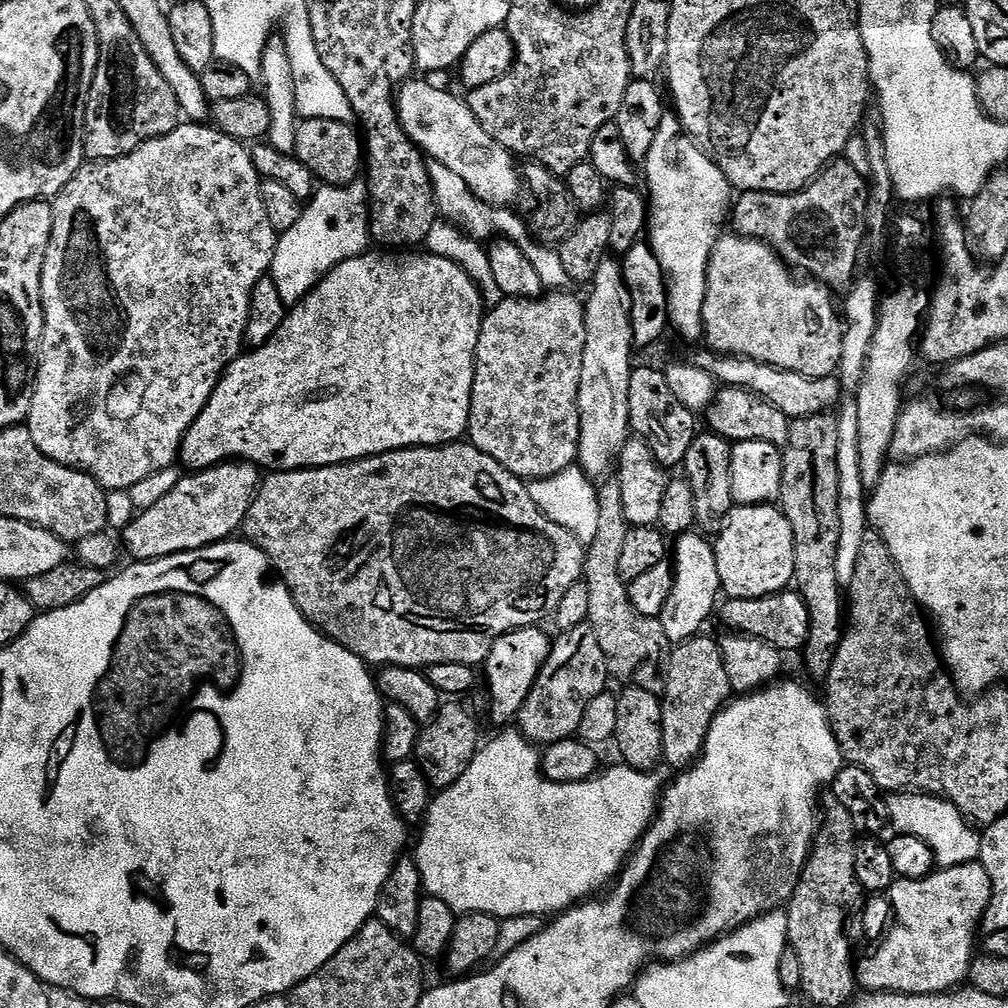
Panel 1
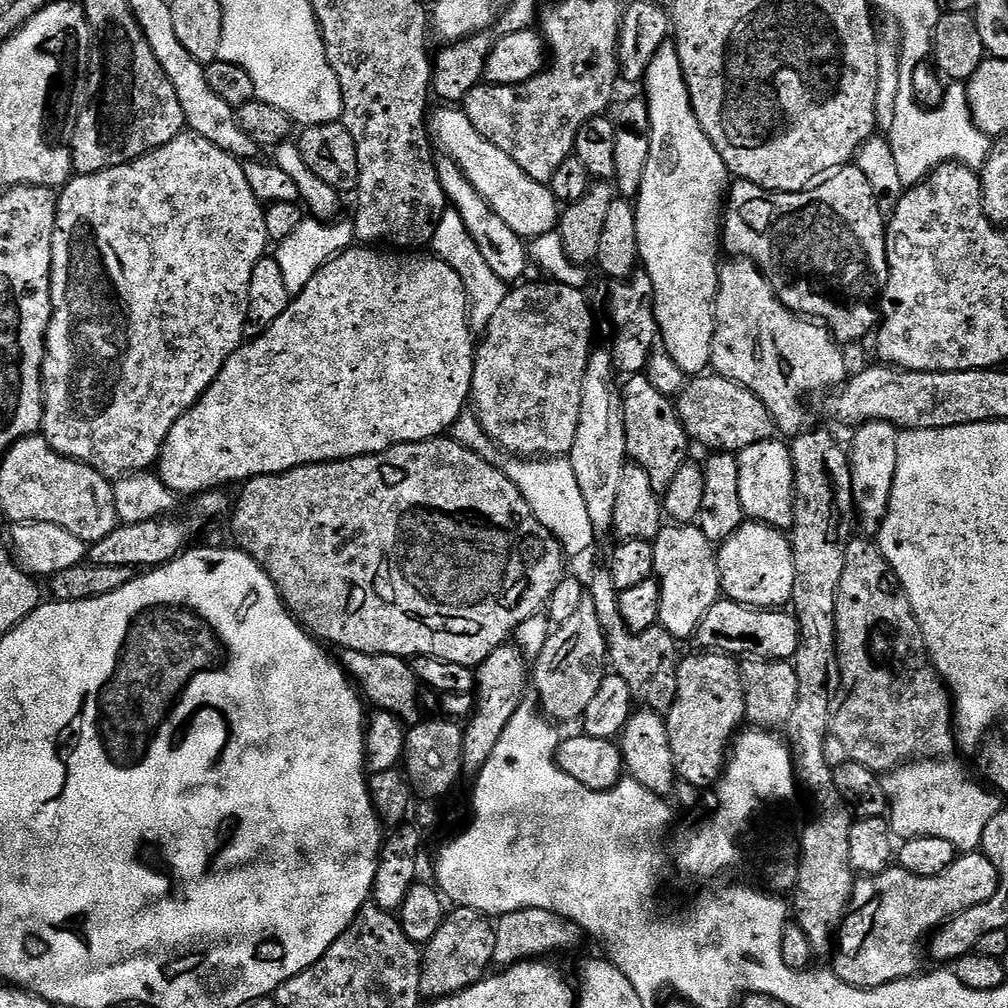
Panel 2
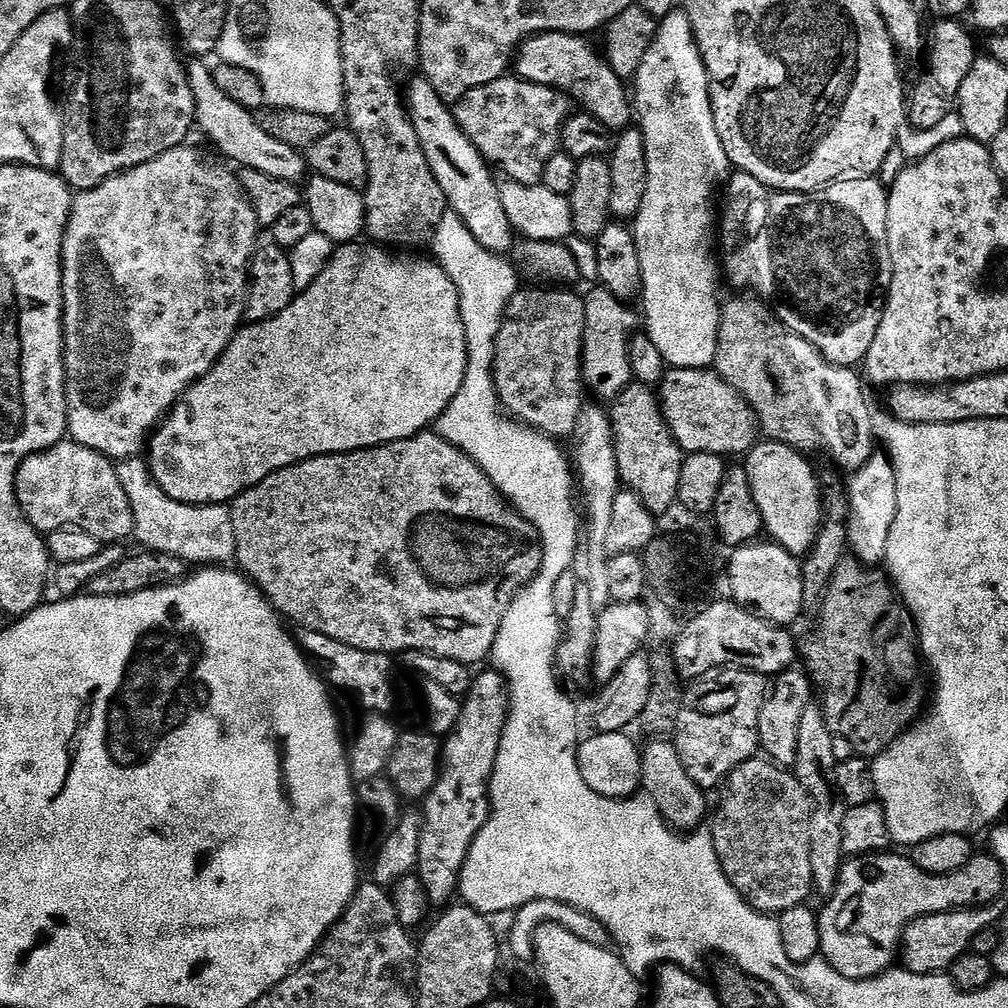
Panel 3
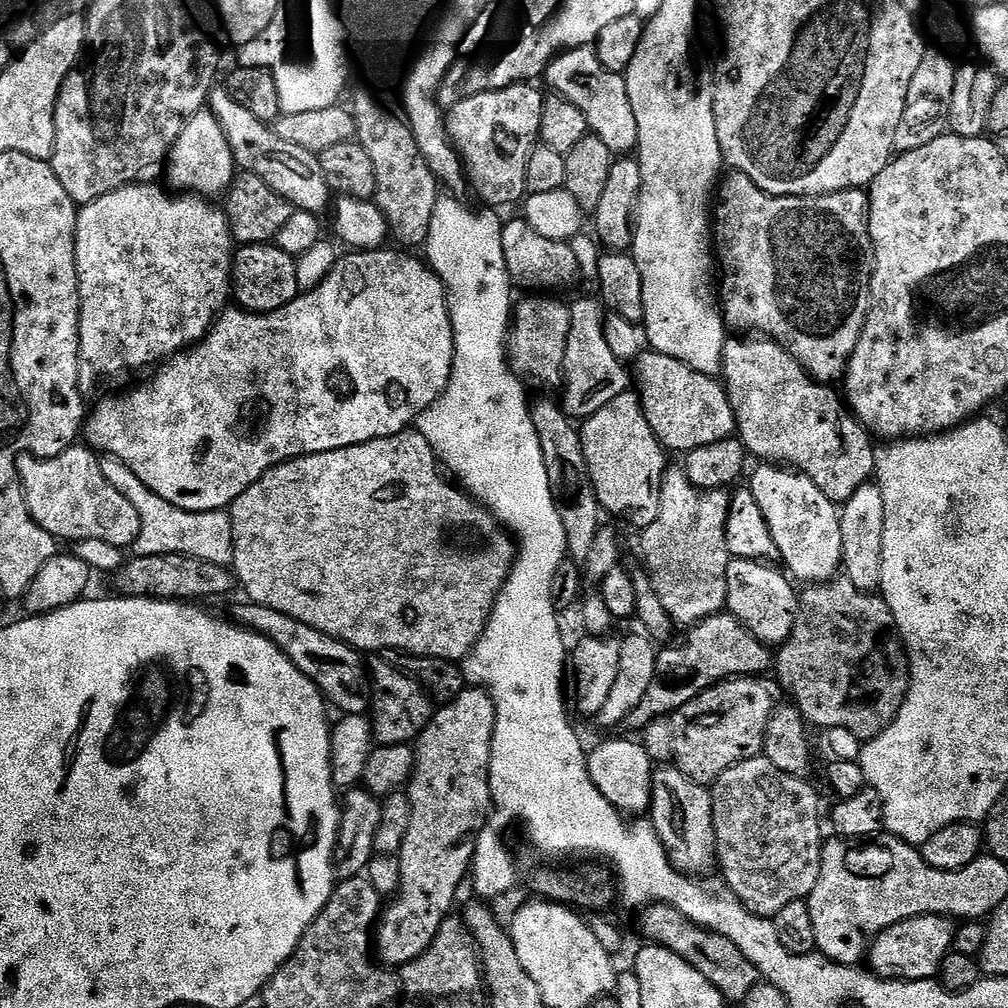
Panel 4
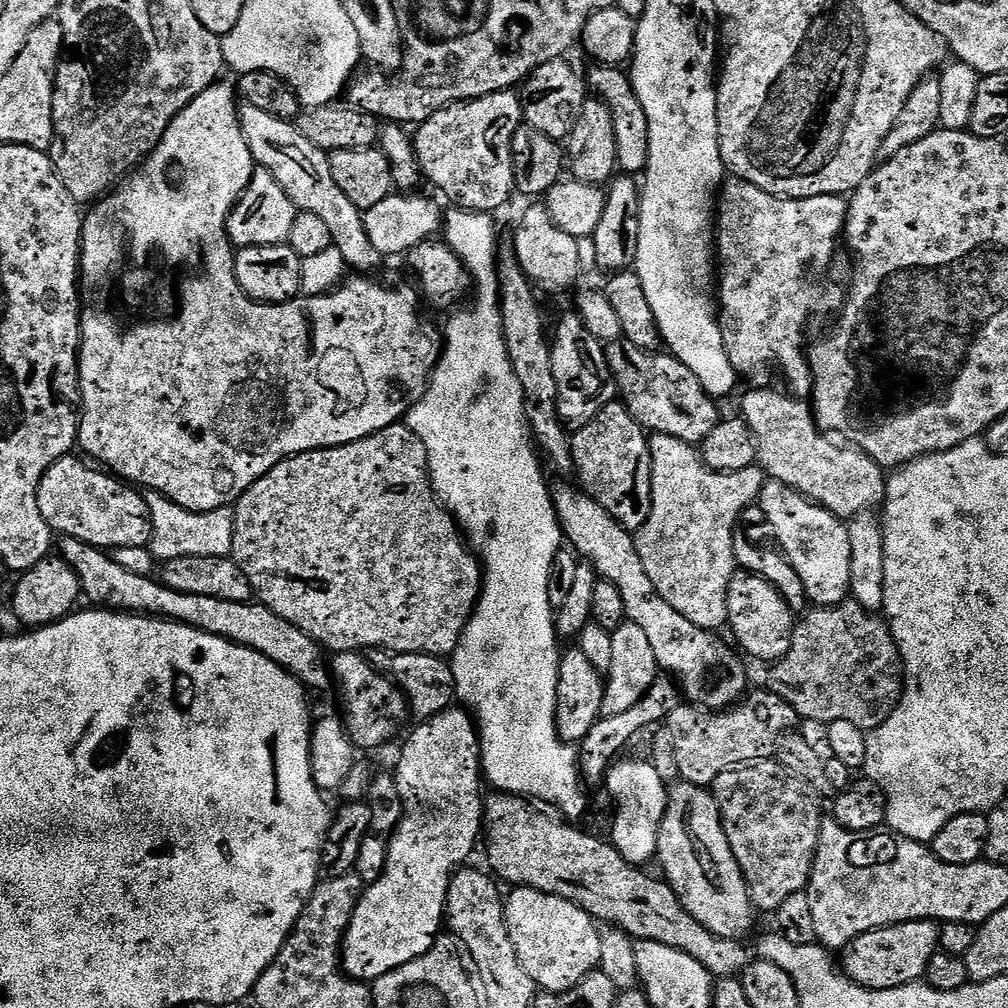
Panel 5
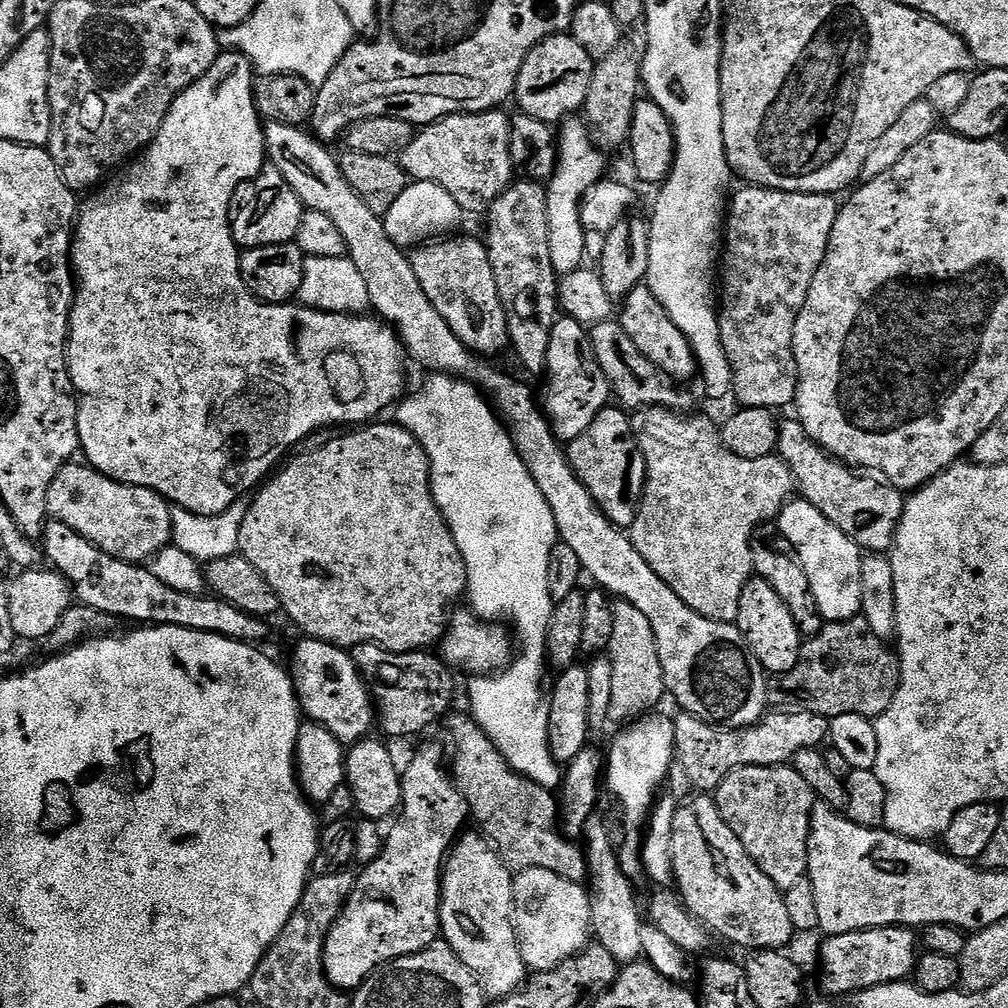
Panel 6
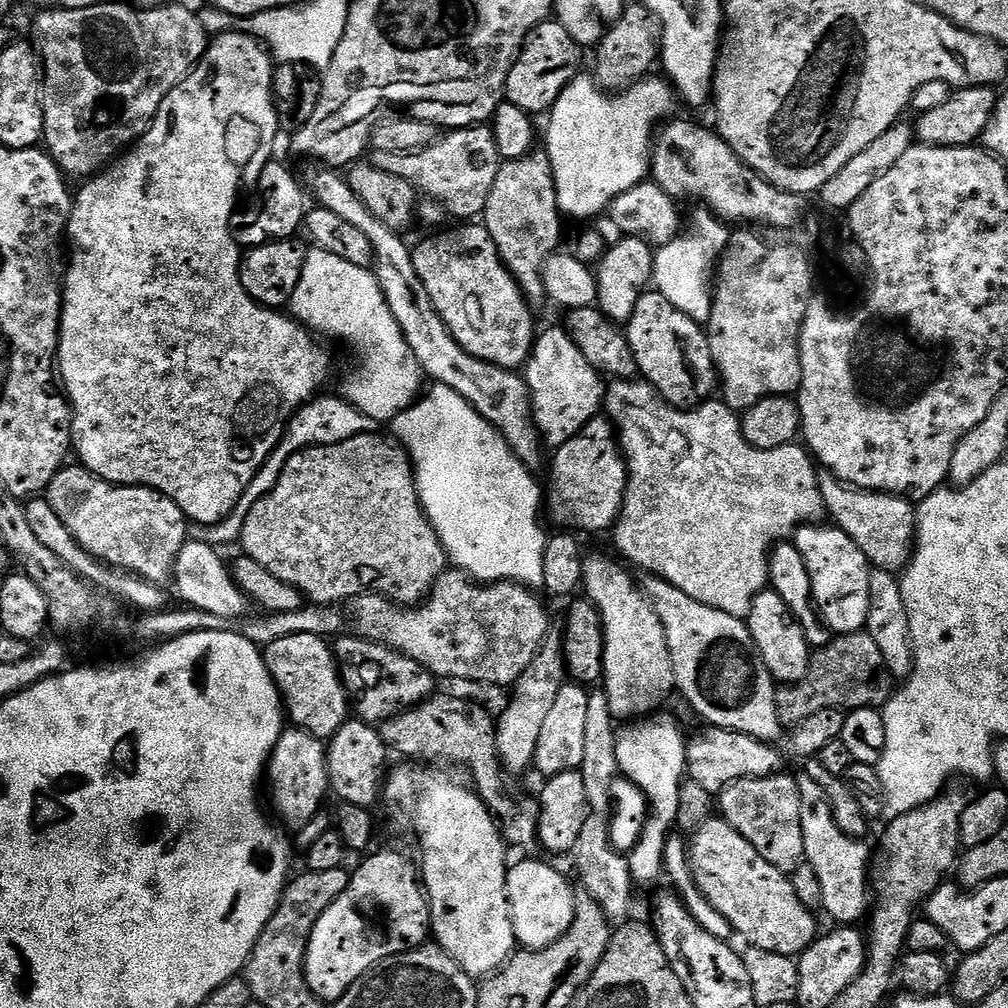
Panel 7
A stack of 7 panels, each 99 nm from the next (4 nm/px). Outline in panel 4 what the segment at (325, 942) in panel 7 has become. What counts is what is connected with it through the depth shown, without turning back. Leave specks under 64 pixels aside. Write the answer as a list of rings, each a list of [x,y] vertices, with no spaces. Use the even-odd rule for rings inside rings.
[[[466,686],[462,694],[458,694],[458,698],[447,701],[437,711],[430,726],[415,741],[416,768],[406,789],[412,817],[406,842],[398,853],[402,866],[402,882],[395,896],[387,901],[386,907],[381,911],[374,929],[374,952],[385,965],[408,964],[431,946],[442,922],[453,911],[452,903],[460,892],[460,883],[469,879],[476,843],[485,828],[489,827],[490,813],[493,811],[488,767],[492,757],[495,725],[496,707],[490,694],[482,687]]]

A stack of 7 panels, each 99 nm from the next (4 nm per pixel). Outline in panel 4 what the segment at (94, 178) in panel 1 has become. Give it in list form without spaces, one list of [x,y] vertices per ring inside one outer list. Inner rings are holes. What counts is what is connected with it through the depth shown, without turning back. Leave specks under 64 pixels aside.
[[[144,183],[127,184],[118,190],[110,190],[110,194],[94,198],[94,202],[83,205],[76,213],[76,269],[80,291],[80,391],[85,394],[91,394],[103,380],[120,380],[131,372],[140,372],[148,367],[151,369],[171,360],[176,353],[199,344],[212,329],[216,317],[230,304],[234,237],[227,211],[199,194],[173,194],[167,187],[164,189],[156,184]]]

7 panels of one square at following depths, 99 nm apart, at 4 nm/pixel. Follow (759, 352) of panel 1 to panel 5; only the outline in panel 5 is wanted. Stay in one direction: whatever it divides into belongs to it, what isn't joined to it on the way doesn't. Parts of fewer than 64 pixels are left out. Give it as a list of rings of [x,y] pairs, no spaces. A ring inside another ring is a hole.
[[[756,388],[744,396],[742,419],[750,426],[752,436],[756,439],[756,458],[759,467],[763,468],[775,483],[784,484],[787,488],[802,493],[806,499],[814,501],[832,515],[841,518],[860,516],[863,512],[872,512],[883,505],[885,469],[855,444],[848,443],[839,435],[825,434],[816,423],[816,414],[807,399],[795,394],[787,396],[786,393],[775,392],[772,388]]]

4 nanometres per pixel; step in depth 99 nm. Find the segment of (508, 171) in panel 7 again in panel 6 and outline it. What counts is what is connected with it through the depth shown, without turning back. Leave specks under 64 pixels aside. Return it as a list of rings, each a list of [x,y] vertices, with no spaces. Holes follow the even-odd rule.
[[[520,178],[486,209],[488,236],[486,247],[490,258],[490,270],[494,270],[494,282],[498,286],[498,298],[507,314],[509,345],[515,350],[523,366],[532,374],[541,375],[546,368],[548,346],[553,326],[560,314],[558,302],[559,277],[552,265],[548,245],[548,190],[541,181]]]

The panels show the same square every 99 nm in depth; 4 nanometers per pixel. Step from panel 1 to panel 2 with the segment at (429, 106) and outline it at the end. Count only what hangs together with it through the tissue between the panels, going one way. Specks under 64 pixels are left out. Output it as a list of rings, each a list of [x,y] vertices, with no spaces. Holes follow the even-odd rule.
[[[448,104],[440,107],[442,108],[431,113],[429,119],[429,129],[437,145],[441,145],[443,153],[462,169],[467,180],[486,198],[487,204],[498,214],[498,218],[525,240],[533,240],[555,231],[559,225],[560,203],[549,185],[530,178],[508,154],[482,137],[461,107]]]

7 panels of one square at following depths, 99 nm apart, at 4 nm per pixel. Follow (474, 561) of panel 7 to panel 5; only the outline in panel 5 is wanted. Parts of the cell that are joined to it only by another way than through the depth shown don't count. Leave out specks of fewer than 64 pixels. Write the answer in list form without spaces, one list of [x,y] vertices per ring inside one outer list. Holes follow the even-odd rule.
[[[462,207],[455,211],[449,216],[447,213],[442,236],[472,275],[472,305],[456,310],[461,312],[451,313],[453,316],[449,318],[443,336],[440,361],[432,372],[426,394],[413,404],[406,423],[410,431],[418,434],[422,446],[426,446],[428,472],[432,475],[436,499],[452,513],[482,561],[480,598],[450,657],[456,700],[474,713],[480,734],[480,762],[487,783],[489,780],[493,784],[491,787],[498,792],[545,800],[560,809],[569,821],[576,822],[587,810],[588,800],[584,797],[586,788],[582,783],[577,749],[565,744],[556,729],[562,648],[556,645],[556,621],[548,593],[550,566],[554,566],[554,558],[562,551],[560,520],[556,517],[556,507],[552,505],[550,484],[544,481],[544,472],[536,457],[538,448],[529,429],[522,385],[507,352],[500,275],[496,273],[498,239],[496,224],[492,221],[495,219],[489,213]]]

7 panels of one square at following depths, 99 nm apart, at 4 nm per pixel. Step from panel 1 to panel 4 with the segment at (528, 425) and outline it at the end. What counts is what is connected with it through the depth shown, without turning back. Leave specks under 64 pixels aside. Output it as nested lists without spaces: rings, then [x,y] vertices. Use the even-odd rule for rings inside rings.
[[[528,294],[524,301],[515,305],[508,329],[508,363],[513,372],[525,381],[545,384],[548,388],[559,389],[564,383],[564,363],[566,362],[566,342],[570,338],[571,307],[555,300],[552,294]]]

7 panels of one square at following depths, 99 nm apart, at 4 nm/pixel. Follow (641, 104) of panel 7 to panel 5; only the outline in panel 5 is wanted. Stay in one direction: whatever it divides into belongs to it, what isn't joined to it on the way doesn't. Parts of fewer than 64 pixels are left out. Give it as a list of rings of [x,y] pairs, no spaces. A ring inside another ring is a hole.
[[[536,202],[532,209],[524,216],[524,225],[516,232],[514,247],[516,257],[519,258],[528,279],[541,293],[564,292],[576,284],[580,276],[582,265],[580,263],[580,240],[564,233],[555,221],[551,213],[543,203]]]

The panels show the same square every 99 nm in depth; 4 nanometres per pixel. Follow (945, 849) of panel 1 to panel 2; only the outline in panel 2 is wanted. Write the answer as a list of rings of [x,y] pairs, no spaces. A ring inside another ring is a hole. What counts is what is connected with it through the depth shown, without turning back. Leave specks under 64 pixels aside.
[[[952,758],[914,760],[893,768],[883,777],[890,823],[897,837],[944,838],[964,854],[980,848],[982,834],[990,818],[1002,807],[1002,800],[983,783],[975,784],[967,770],[954,761]]]

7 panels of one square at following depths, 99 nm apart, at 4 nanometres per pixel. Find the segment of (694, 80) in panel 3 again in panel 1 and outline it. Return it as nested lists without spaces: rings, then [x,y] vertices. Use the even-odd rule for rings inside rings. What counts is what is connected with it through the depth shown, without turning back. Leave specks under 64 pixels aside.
[[[665,114],[662,118],[658,134],[654,134],[654,146],[650,146],[650,154],[647,160],[643,161],[642,176],[646,184],[648,180],[646,199],[650,205],[646,240],[652,245],[666,278],[668,323],[671,331],[676,331],[682,339],[699,341],[704,334],[702,302],[706,302],[706,274],[710,254],[722,235],[720,227],[729,219],[734,203],[734,189],[711,156],[685,132],[680,117],[675,114]]]

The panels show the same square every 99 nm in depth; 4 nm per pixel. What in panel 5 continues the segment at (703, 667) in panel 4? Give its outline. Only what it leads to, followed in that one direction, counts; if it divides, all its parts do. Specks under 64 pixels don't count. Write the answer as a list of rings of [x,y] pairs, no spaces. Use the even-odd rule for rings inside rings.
[[[660,674],[657,675],[656,681],[650,686],[650,690],[646,690],[646,694],[642,694],[642,698],[635,706],[630,706],[630,710],[626,710],[626,714],[601,715],[600,720],[594,722],[590,734],[586,734],[586,738],[581,740],[578,745],[578,759],[583,783],[589,789],[600,788],[605,783],[609,768],[611,768],[617,757],[623,753],[620,751],[643,728],[652,730],[657,726],[663,725],[670,718],[670,714],[674,714],[674,710],[680,708],[681,703],[681,685],[671,675]]]

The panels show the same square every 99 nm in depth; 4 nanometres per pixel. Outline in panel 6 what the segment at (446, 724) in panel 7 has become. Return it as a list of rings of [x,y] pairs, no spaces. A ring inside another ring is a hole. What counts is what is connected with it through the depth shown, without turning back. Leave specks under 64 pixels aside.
[[[452,714],[447,717],[446,723],[452,731],[452,740],[456,743],[456,761],[453,764],[451,761],[450,764],[450,772],[455,779],[456,788],[468,803],[471,819],[480,823],[479,831],[483,839],[492,845],[492,849],[503,864],[517,873],[537,867],[540,870],[550,870],[551,873],[558,874],[559,878],[568,879],[570,883],[581,883],[589,875],[588,859],[585,856],[585,849],[577,841],[569,840],[558,823],[557,793],[515,772],[502,758],[500,751],[490,742],[487,734],[477,726],[471,715]]]

